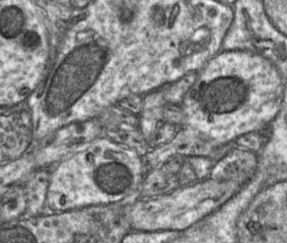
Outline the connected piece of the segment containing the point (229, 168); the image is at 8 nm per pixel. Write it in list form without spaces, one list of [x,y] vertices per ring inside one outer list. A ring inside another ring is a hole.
[[[232,148],[223,158],[216,161],[210,178],[216,181],[234,181],[244,186],[258,167],[258,153],[242,148]]]

